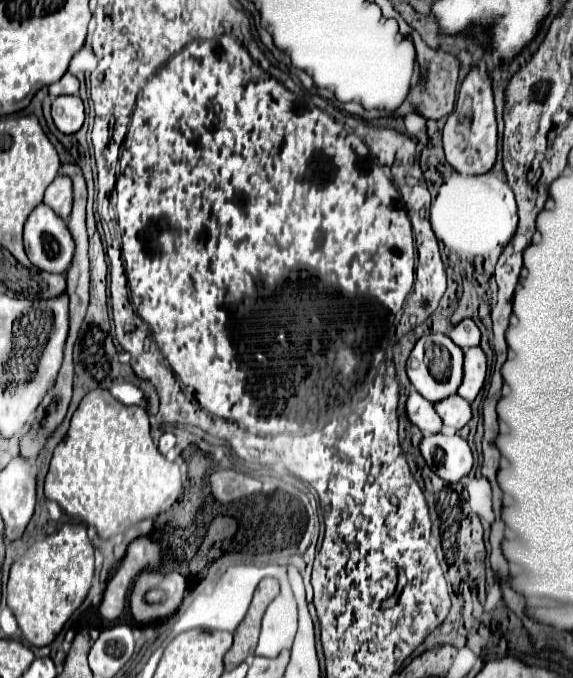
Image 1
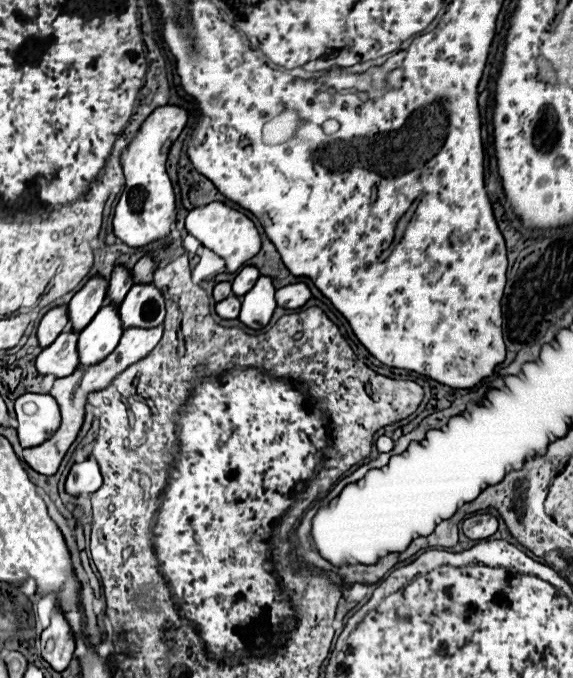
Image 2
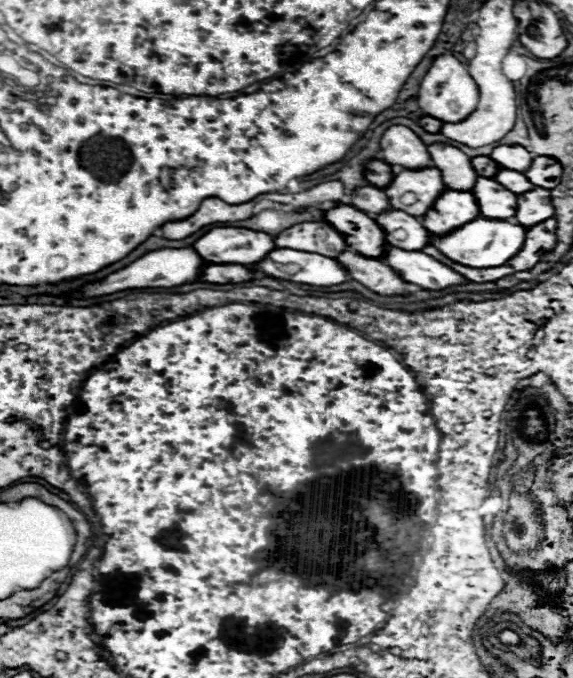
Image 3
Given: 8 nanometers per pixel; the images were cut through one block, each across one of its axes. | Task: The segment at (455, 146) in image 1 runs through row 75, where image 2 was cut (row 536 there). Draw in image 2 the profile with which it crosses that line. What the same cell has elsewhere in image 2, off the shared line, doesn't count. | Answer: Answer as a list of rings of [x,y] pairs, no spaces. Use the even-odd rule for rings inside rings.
[[[474,514],[464,519],[462,530],[472,540],[484,540],[498,530],[498,518],[492,514]]]

